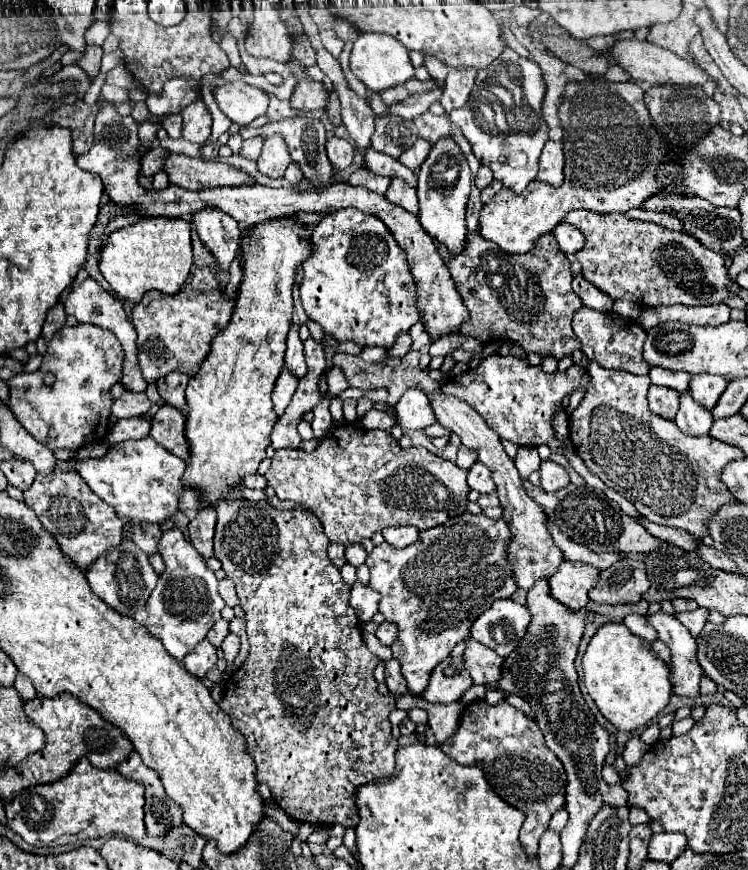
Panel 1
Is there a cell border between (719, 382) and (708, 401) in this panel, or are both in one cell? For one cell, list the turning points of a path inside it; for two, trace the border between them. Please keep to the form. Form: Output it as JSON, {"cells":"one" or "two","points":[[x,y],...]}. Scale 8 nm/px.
{"cells":"one","points":[[714,392]]}

